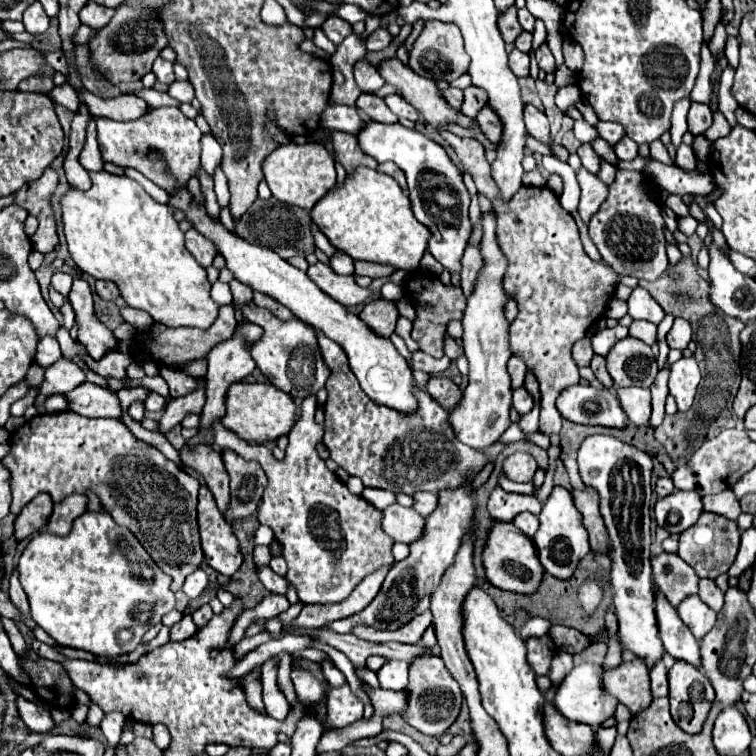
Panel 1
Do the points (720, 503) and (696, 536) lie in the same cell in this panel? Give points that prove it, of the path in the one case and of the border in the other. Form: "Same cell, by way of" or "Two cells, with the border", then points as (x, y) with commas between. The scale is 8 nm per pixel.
Two cells, with the border (703, 511), (713, 512), (725, 516), (730, 520), (736, 521)

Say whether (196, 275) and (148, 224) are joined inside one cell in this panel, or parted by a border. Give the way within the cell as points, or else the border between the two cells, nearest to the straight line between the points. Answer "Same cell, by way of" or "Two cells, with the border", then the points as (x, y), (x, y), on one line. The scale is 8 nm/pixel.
Same cell, by way of (189, 275)

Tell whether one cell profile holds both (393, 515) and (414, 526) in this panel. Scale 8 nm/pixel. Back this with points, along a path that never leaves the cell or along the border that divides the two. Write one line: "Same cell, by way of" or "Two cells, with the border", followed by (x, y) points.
Same cell, by way of (402, 527)

